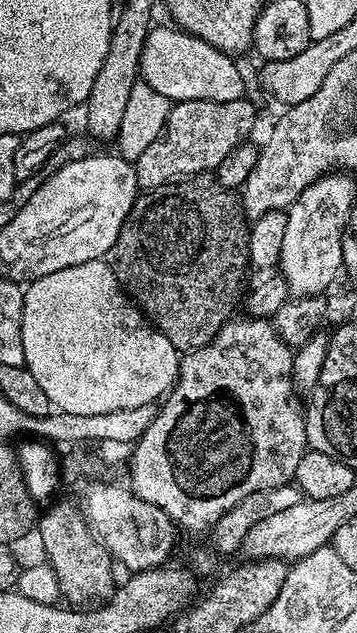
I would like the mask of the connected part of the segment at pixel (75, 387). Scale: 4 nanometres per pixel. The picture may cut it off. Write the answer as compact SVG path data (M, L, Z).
M98 260L96 262L88 262L87 264L75 264L71 268L63 268L59 272L51 272L47 276L43 276L42 278L35 278L32 282L28 283L24 287L24 297L25 303L23 304L23 312L22 312L22 338L23 338L23 349L25 355L25 366L31 372L31 376L35 376L35 381L38 382L40 386L43 388L43 392L47 392L47 400L51 400L54 404L54 407L60 413L63 414L78 414L79 416L95 416L96 414L102 414L103 412L119 412L125 408L139 408L143 404L147 404L148 402L156 403L158 399L162 397L176 383L179 377L179 351L173 347L171 344L171 340L167 340L167 336L163 336L163 332L158 330L156 326L153 325L152 322L149 321L148 318L145 317L144 314L141 313L140 309L131 301L128 294L125 293L124 290L121 289L121 285L119 284L119 280L113 274L113 269L109 267L108 261Z

